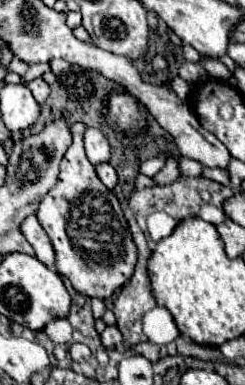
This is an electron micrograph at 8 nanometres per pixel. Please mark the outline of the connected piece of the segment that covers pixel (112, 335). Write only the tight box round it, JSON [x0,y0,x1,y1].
[101,325,123,347]

